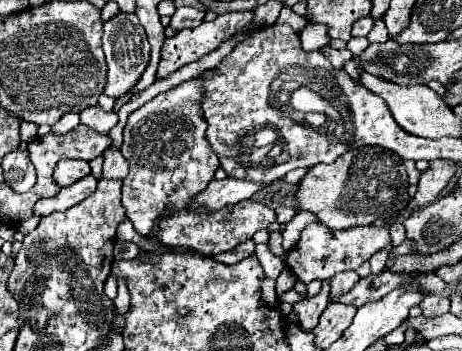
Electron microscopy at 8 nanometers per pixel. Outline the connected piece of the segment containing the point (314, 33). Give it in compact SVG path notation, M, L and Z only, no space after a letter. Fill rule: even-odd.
M309 22L301 32L299 32L299 38L301 38L301 46L303 50L311 52L311 50L321 50L323 46L329 44L329 34L327 34L327 28L323 24L313 24Z

